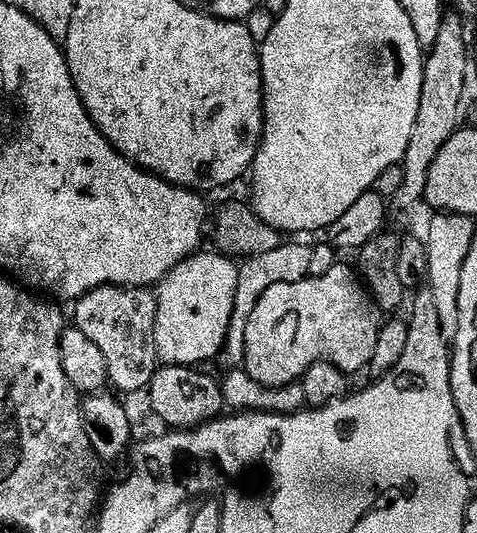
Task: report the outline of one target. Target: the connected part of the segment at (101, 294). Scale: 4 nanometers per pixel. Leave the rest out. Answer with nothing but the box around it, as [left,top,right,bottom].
[74,287,158,392]

